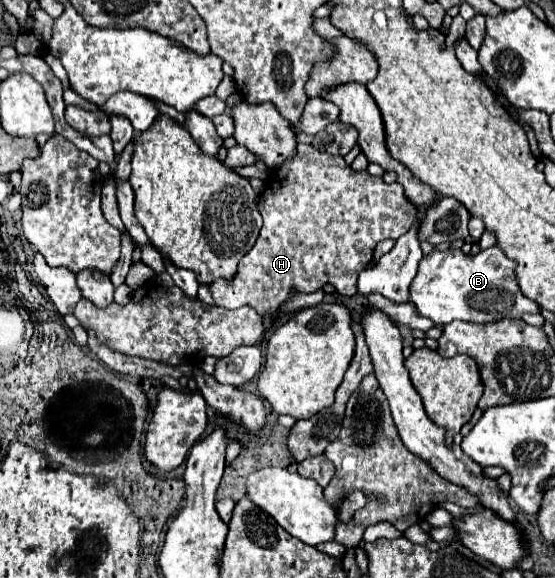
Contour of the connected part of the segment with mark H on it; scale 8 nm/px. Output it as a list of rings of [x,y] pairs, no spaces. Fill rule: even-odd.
[[[299,143],[297,145],[295,159],[287,161],[279,171],[271,171],[271,177],[267,179],[265,191],[259,197],[259,213],[263,215],[263,227],[261,227],[259,239],[253,245],[253,249],[239,261],[239,269],[233,275],[233,281],[213,281],[213,285],[209,285],[211,297],[215,299],[215,305],[219,305],[219,307],[237,309],[237,307],[243,307],[243,305],[251,305],[253,309],[257,309],[259,315],[265,315],[265,313],[273,313],[289,297],[291,289],[297,289],[297,291],[303,291],[303,293],[311,293],[311,291],[321,289],[325,283],[331,283],[337,289],[337,293],[341,293],[341,295],[355,295],[357,293],[357,275],[373,259],[375,245],[379,241],[383,241],[383,239],[399,239],[403,233],[407,233],[413,227],[413,221],[417,219],[417,207],[413,203],[409,203],[409,199],[405,197],[405,191],[403,191],[401,183],[387,185],[381,177],[373,177],[367,171],[353,171],[343,161],[343,157],[329,157],[329,153],[321,153],[319,149],[315,149],[313,145],[307,145],[307,143]]]

